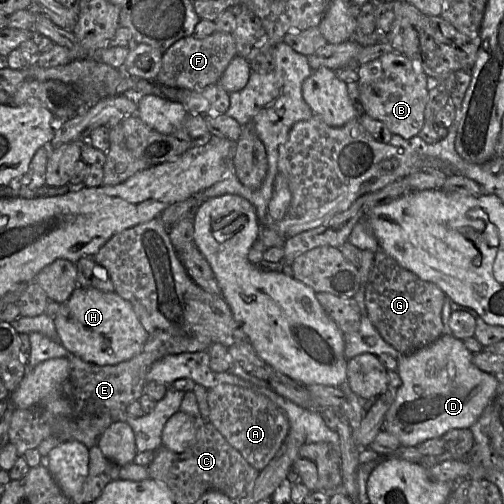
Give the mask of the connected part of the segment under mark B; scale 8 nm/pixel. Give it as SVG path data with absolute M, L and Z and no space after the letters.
M396 51L361 65L356 71L362 114L383 122L392 134L403 138L419 135L425 124L429 77L409 58Z

